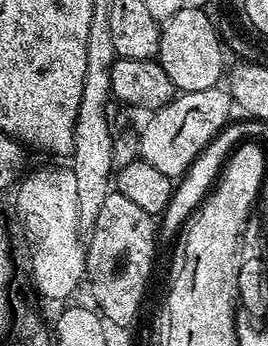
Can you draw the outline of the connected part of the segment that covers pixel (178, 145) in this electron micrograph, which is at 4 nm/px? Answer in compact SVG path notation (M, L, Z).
M220 86L214 89L203 89L202 92L179 93L166 105L153 111L147 117L149 118L148 122L139 131L141 157L157 168L158 172L163 172L172 179L184 176L193 161L211 143L213 137L218 136L226 128L231 121L232 110L234 111L234 103L231 93Z

